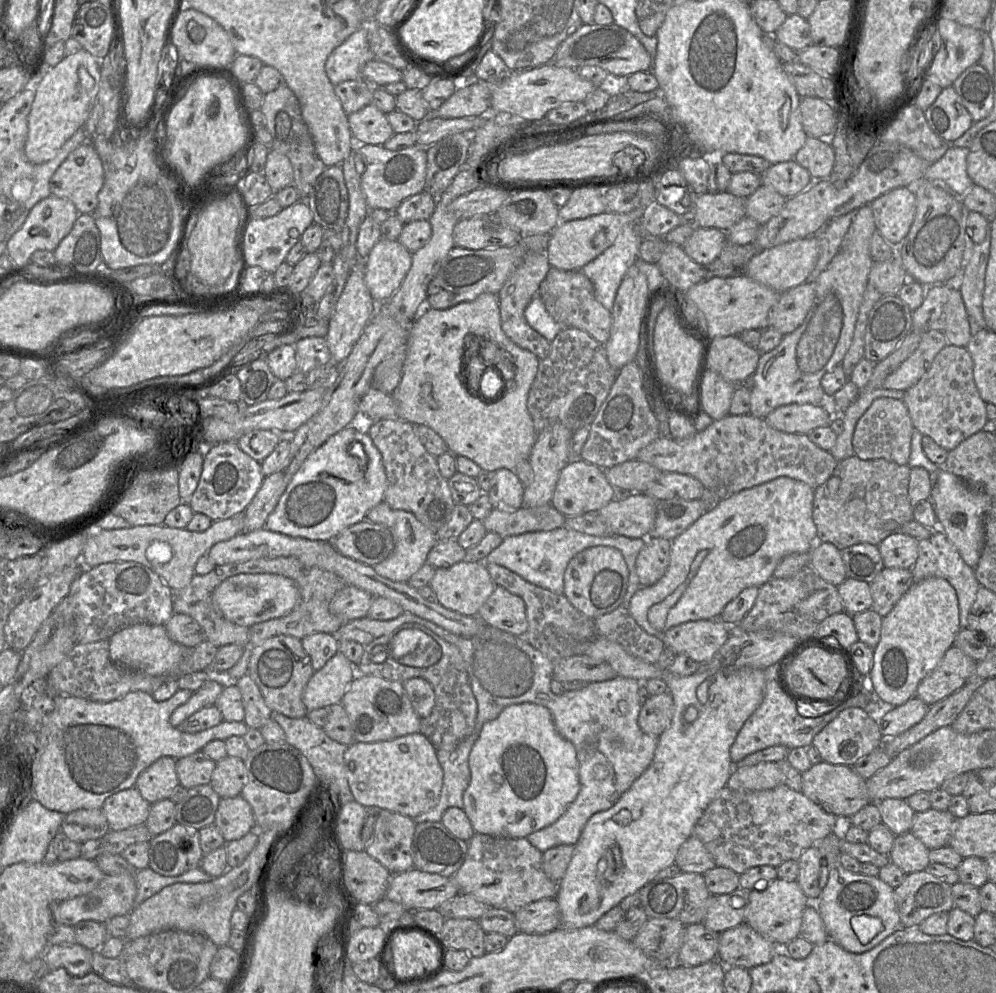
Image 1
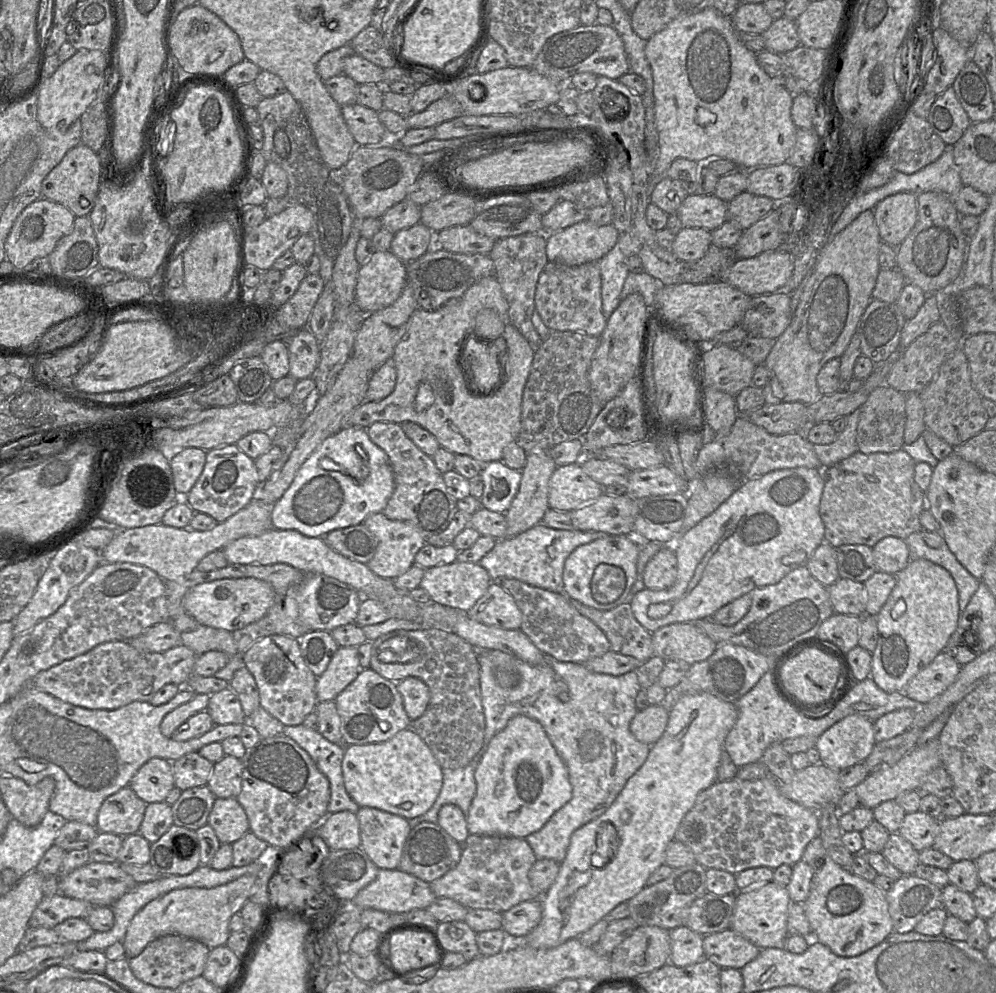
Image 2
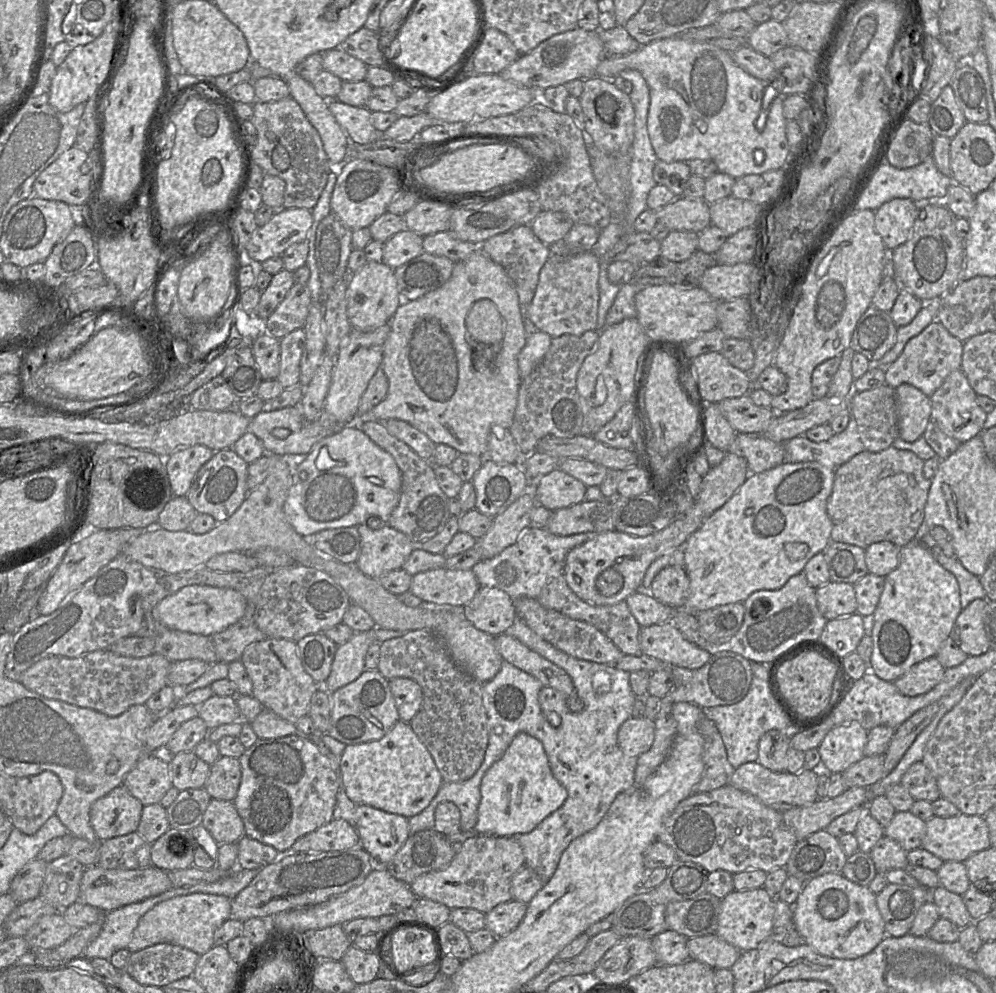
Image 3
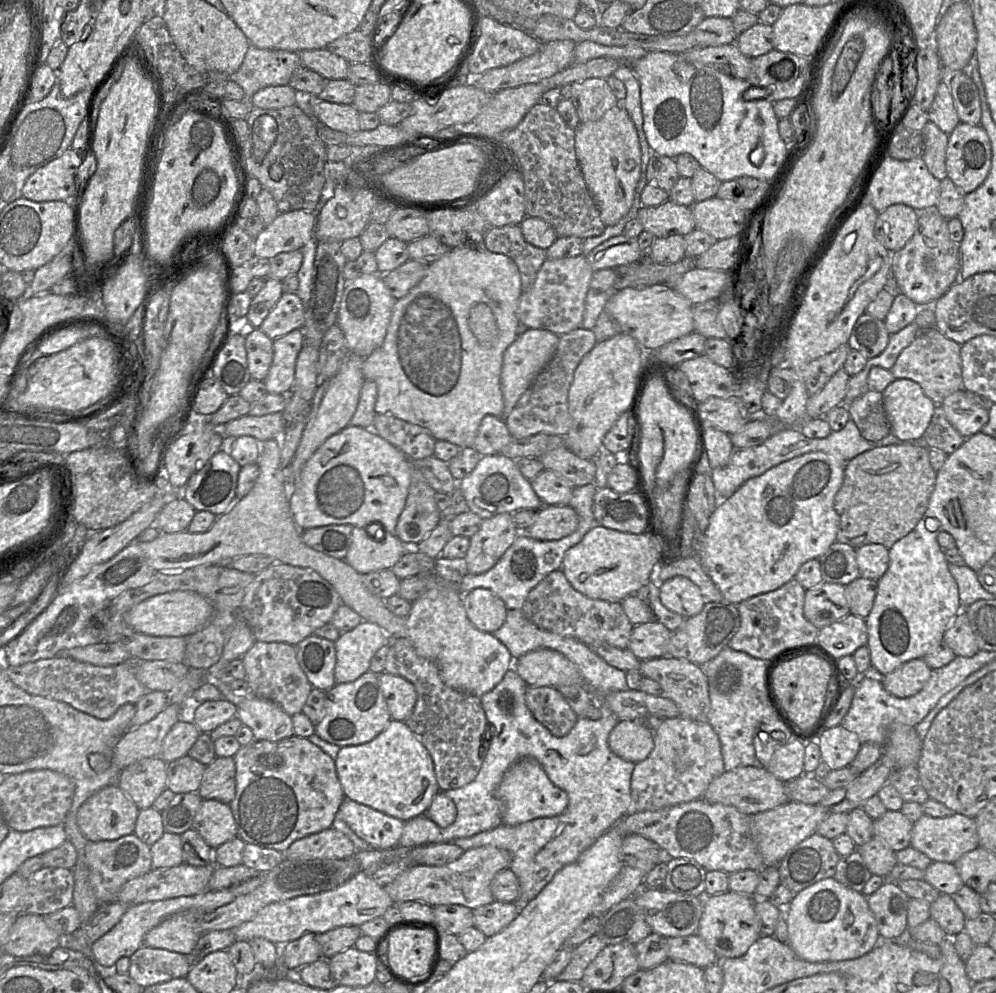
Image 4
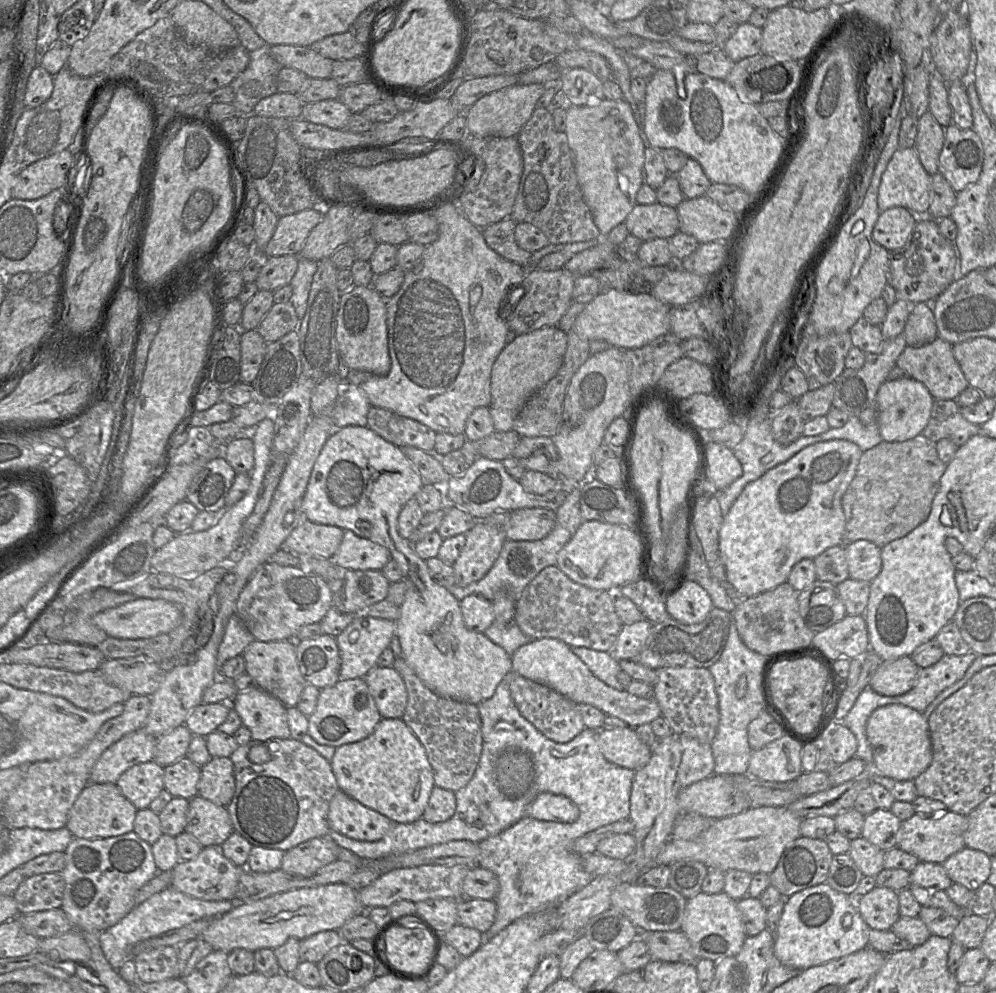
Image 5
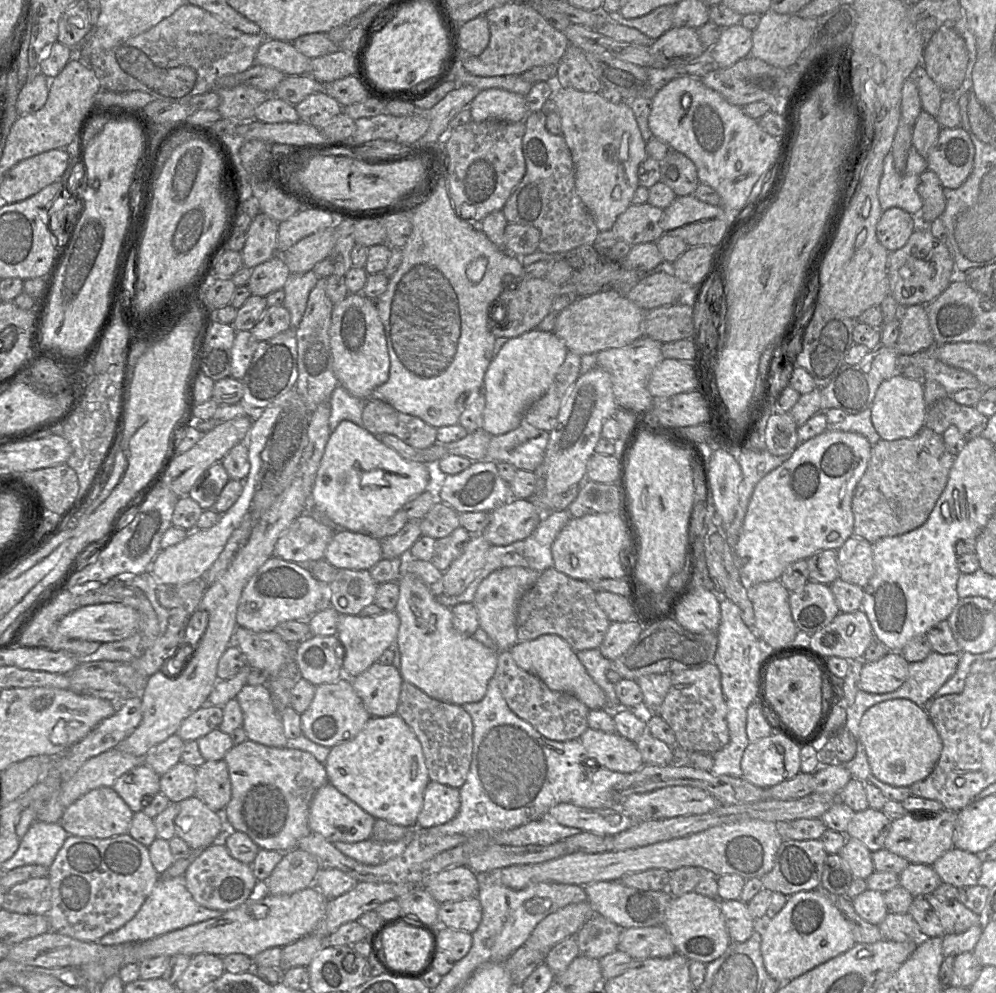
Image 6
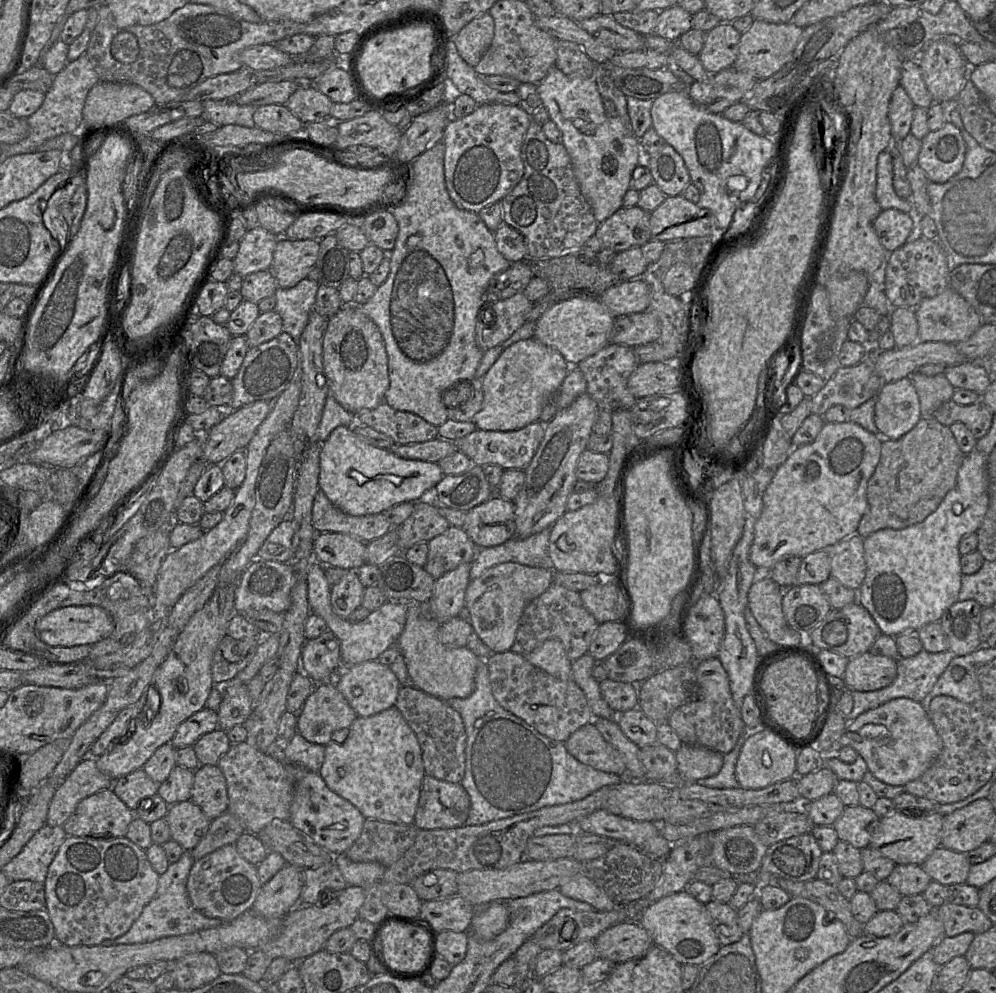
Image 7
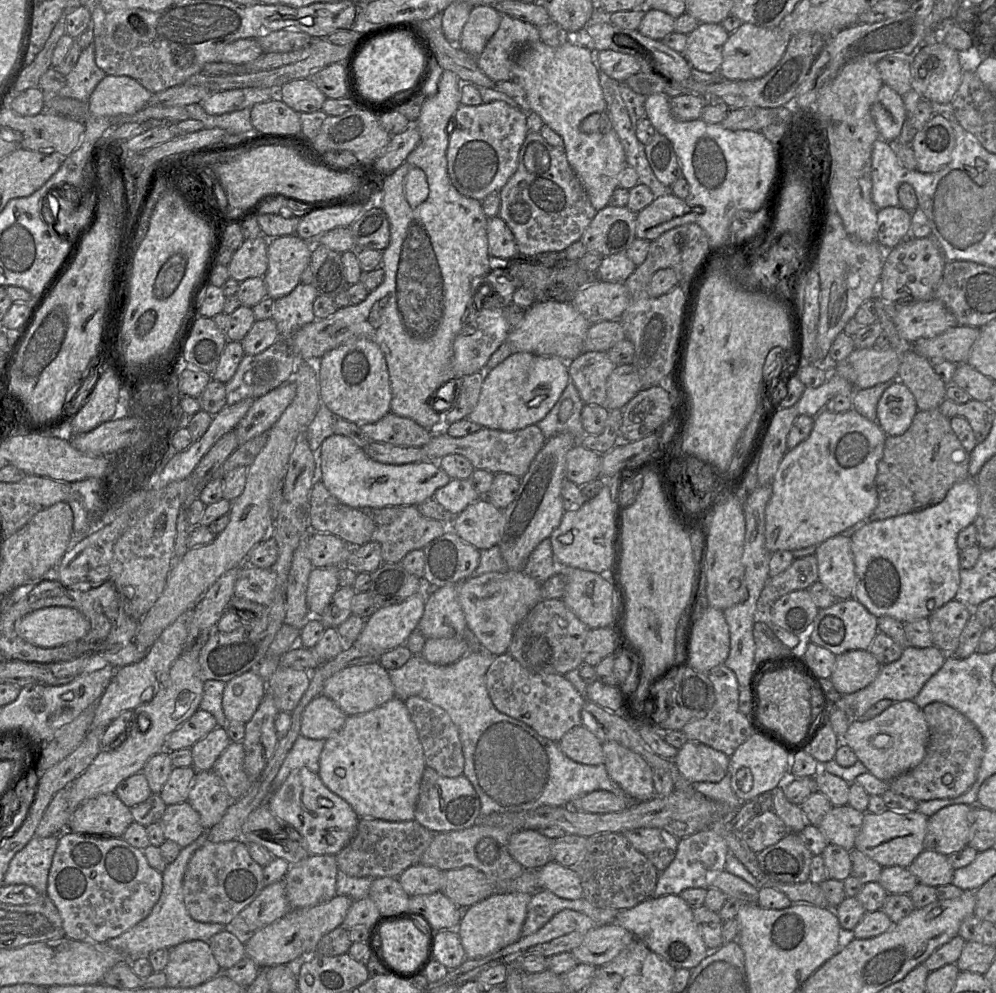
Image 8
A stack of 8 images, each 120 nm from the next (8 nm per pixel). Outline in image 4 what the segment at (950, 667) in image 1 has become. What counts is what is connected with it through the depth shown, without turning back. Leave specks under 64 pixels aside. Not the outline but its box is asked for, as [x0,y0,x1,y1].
[878,658,930,698]

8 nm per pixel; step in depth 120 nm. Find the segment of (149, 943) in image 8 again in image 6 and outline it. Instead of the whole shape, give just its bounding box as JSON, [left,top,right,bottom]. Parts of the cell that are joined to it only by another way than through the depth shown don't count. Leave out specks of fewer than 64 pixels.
[97,876,222,946]

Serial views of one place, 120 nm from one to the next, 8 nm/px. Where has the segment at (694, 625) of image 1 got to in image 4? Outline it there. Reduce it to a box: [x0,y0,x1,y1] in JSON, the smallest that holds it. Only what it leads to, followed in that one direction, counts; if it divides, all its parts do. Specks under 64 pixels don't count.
[628,621,671,660]

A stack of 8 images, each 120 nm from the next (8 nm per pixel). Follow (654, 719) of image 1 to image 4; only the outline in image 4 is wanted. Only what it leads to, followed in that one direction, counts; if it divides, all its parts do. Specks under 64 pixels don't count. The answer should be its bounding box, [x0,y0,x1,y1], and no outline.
[608,720,653,763]

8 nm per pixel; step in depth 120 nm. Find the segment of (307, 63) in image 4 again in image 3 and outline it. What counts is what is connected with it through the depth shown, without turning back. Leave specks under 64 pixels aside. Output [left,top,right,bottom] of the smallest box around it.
[322,48,368,81]

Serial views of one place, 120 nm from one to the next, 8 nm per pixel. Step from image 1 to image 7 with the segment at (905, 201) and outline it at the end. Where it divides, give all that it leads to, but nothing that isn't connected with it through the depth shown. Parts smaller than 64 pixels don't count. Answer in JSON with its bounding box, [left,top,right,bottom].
[874,208,913,252]

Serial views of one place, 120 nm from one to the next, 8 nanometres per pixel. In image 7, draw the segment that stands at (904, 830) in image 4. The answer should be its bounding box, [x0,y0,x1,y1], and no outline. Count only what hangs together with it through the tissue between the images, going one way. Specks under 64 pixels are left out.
[832,805,880,849]

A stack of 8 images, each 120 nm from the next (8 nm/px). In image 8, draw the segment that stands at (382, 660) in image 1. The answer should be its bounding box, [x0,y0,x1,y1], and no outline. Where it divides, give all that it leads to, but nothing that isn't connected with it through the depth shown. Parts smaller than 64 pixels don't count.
[405,696,464,777]

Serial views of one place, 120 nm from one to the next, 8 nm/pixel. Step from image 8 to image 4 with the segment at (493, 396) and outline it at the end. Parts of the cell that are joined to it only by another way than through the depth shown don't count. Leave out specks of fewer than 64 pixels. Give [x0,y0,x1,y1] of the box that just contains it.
[501,329,559,419]

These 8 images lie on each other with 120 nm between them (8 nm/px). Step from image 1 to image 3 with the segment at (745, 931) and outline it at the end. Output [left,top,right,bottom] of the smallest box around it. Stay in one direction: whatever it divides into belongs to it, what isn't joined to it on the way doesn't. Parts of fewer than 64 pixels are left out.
[687,934,742,970]

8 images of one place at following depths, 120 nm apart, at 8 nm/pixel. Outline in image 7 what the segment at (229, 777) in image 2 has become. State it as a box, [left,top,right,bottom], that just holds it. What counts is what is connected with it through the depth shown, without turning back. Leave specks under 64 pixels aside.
[191,765,228,819]

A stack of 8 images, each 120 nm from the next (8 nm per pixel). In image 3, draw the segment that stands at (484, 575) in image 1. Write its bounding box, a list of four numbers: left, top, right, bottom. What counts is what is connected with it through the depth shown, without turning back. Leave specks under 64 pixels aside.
[409,567,479,606]

